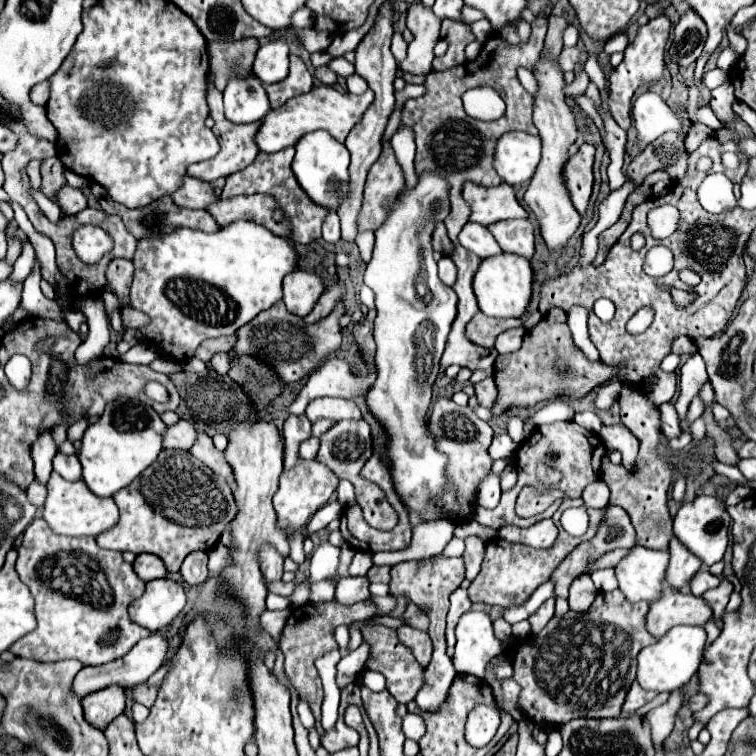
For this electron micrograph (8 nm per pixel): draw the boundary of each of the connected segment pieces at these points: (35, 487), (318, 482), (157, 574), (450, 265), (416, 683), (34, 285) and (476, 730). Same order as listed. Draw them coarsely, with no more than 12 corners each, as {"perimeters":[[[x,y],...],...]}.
{"perimeters":[[[32,482],[26,490],[28,502],[42,506],[46,488]],[[298,458],[274,494],[278,526],[302,532],[338,478]],[[138,554],[134,570],[146,582],[164,578],[168,570],[158,556]],[[448,256],[438,262],[440,280],[448,286],[456,282],[456,266]],[[382,624],[362,628],[366,668],[384,674],[400,704],[414,700],[424,670]],[[36,260],[30,276],[24,280],[22,304],[56,322],[66,322],[56,300],[44,298],[40,290],[40,262]],[[500,680],[492,682],[496,708],[476,706],[464,736],[474,748],[486,746],[500,724]]]}

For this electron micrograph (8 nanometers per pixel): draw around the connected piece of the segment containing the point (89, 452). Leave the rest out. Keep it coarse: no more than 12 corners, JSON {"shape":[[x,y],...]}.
{"shape":[[136,398],[106,404],[80,448],[102,498],[162,452],[166,424]]}

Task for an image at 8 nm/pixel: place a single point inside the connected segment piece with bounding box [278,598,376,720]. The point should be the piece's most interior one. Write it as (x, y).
(308, 633)

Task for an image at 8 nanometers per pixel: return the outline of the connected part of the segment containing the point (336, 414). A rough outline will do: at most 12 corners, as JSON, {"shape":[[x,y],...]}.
{"shape":[[316,398],[306,416],[360,420],[362,412],[352,400]]}

